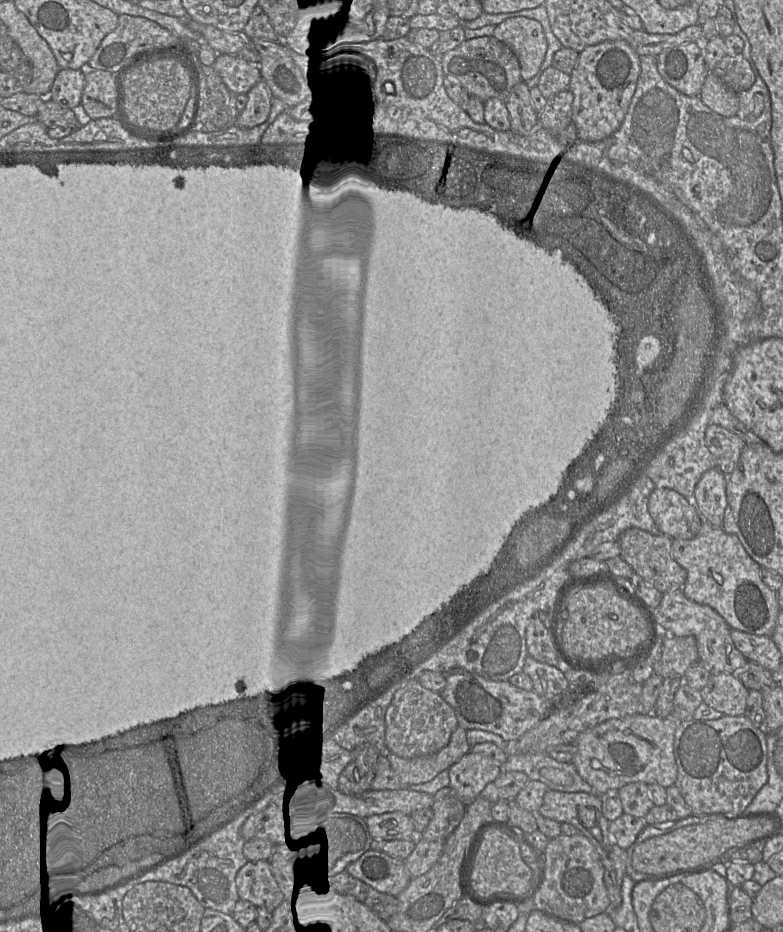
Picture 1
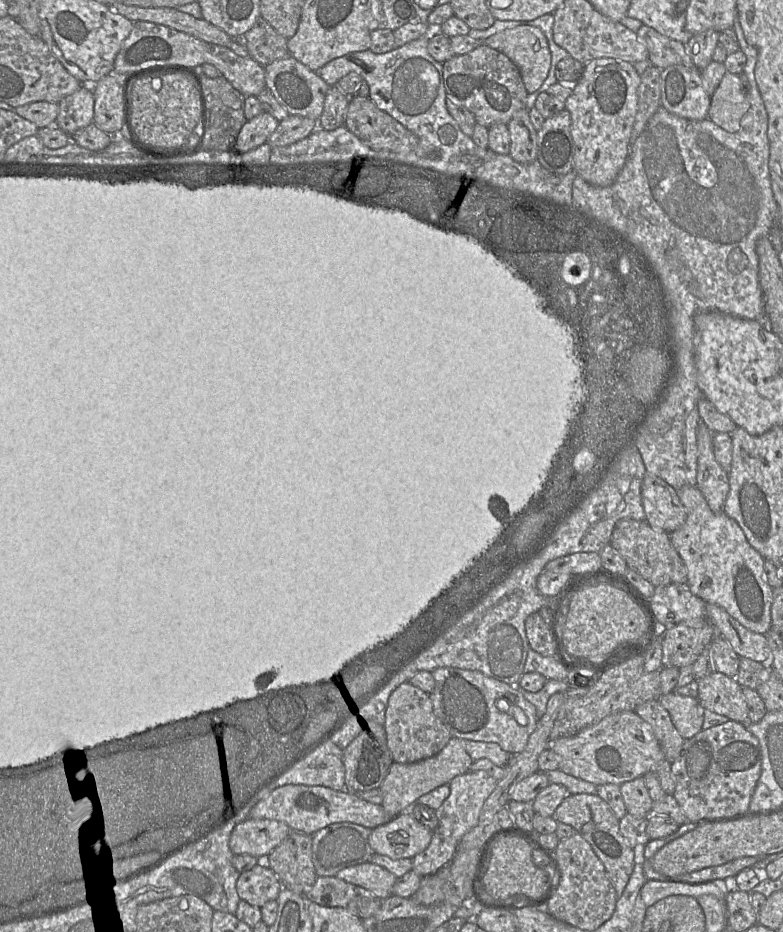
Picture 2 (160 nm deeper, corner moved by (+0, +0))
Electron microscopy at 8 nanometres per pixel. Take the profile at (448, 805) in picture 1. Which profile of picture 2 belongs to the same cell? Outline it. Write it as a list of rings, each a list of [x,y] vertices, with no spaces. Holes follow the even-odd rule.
[[[443,818],[433,831],[429,846],[412,859],[412,870],[421,877],[436,873],[453,859],[458,843],[451,835],[450,821]]]

